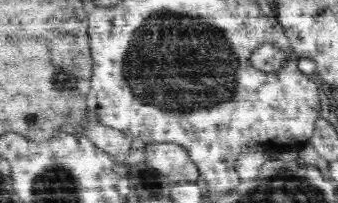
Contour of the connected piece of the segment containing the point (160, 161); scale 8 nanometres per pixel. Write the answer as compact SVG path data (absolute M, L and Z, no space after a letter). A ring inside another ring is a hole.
M176 143L147 144L146 163L171 181L201 182L200 173L187 150Z

